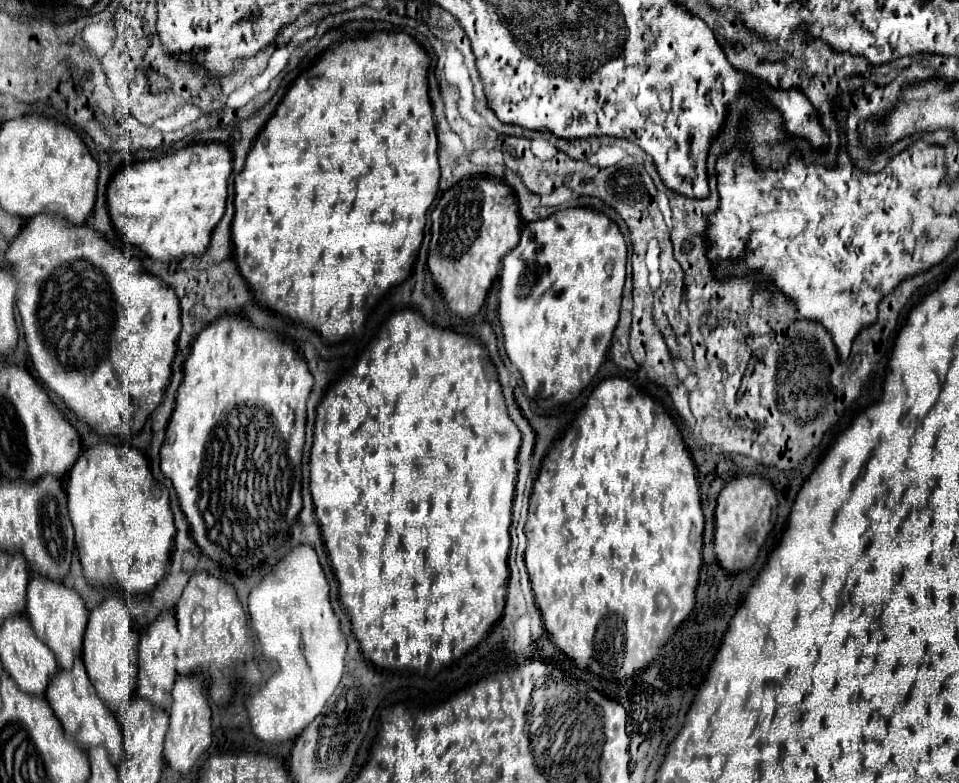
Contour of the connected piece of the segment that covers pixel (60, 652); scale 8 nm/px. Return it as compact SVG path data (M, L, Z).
M32 572L30 584L28 584L28 604L26 614L36 630L36 634L42 638L42 642L56 654L60 668L72 668L74 656L82 652L82 636L86 630L88 610L80 598L80 594L68 586L64 586L58 580L50 580L38 572Z

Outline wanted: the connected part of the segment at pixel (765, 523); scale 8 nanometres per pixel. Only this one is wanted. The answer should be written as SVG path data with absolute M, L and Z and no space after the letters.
M740 476L728 482L718 494L716 526L714 526L714 552L720 566L728 572L738 572L754 564L772 524L772 508L778 504L774 486L762 476Z

